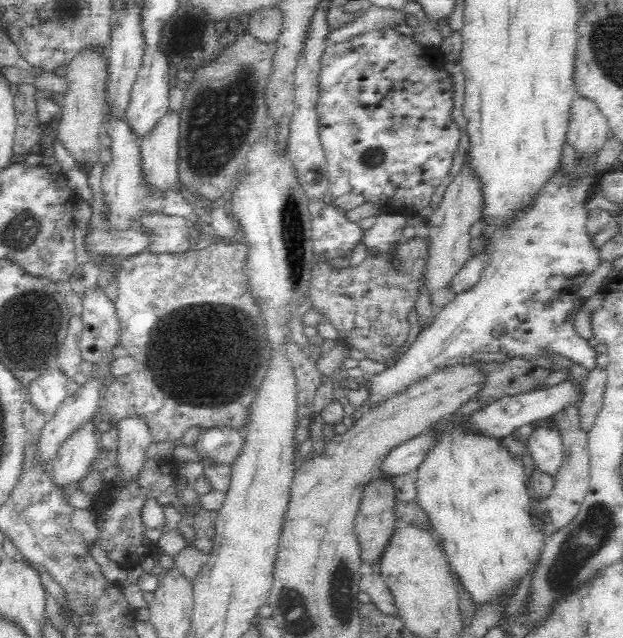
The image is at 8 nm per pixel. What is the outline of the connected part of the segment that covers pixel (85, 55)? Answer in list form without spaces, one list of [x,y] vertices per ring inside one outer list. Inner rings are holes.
[[[100,43],[88,44],[83,47],[75,59],[71,59],[65,70],[64,78],[67,89],[63,94],[65,100],[61,106],[59,124],[57,127],[57,140],[75,158],[75,162],[89,161],[93,167],[99,160],[101,143],[98,133],[102,127],[102,115],[107,108],[109,61],[107,48]]]

